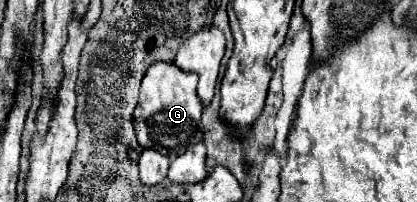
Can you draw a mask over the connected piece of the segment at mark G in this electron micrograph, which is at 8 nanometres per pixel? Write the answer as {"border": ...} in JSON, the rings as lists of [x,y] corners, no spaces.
{"border":[[[156,62],[148,68],[140,86],[138,106],[134,110],[134,130],[138,144],[142,148],[152,148],[152,150],[144,150],[138,160],[142,184],[146,186],[160,184],[168,176],[170,160],[180,156],[184,148],[196,144],[196,140],[202,140],[200,114],[204,106],[196,96],[196,84],[198,84],[198,76],[192,72],[182,72],[180,68],[176,68],[176,64]]]}

